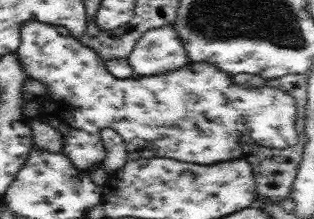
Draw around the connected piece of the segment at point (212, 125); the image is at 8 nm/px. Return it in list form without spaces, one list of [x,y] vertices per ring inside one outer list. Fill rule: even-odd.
[[[37,21],[22,25],[21,43],[16,54],[27,75],[47,86],[44,95],[35,98],[40,104],[40,112],[35,118],[51,124],[51,127],[63,134],[63,150],[60,152],[66,154],[66,158],[80,170],[86,171],[96,164],[102,165],[106,160],[100,136],[100,131],[105,128],[113,128],[125,140],[128,151],[126,162],[141,158],[176,158],[208,165],[232,161],[241,156],[241,149],[238,148],[241,148],[242,136],[248,136],[256,144],[273,149],[285,149],[297,143],[295,120],[298,107],[289,92],[273,86],[240,86],[233,81],[232,76],[211,62],[191,62],[180,70],[164,74],[116,78],[110,74],[93,48],[84,46],[72,35],[60,34],[56,28],[55,25]]]

